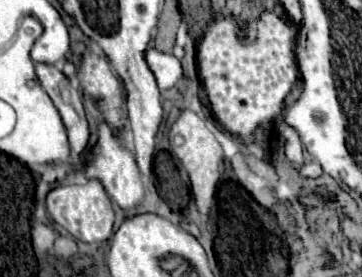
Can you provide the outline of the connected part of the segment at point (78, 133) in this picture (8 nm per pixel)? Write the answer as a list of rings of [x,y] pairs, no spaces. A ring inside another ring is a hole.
[[[35,64],[37,80],[61,112],[71,150],[83,154],[89,146],[89,124],[79,88],[53,64]]]

